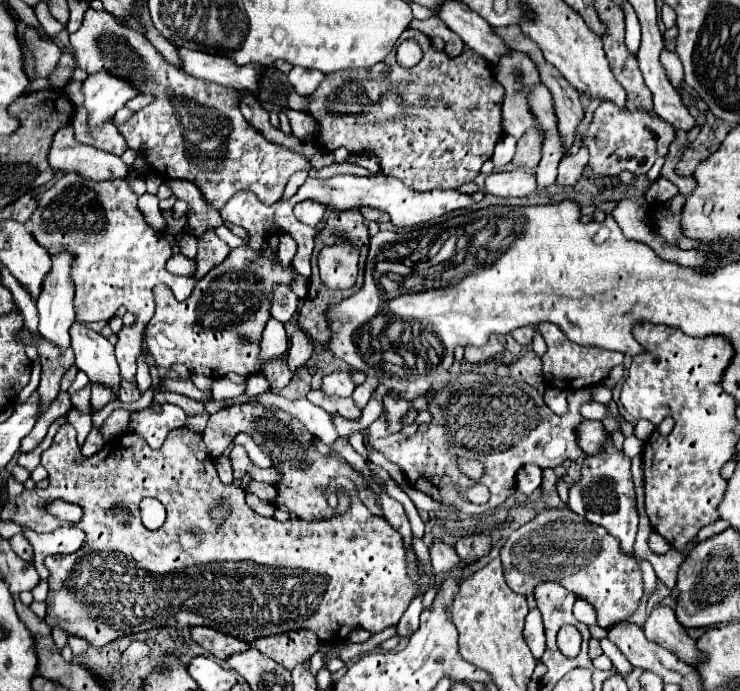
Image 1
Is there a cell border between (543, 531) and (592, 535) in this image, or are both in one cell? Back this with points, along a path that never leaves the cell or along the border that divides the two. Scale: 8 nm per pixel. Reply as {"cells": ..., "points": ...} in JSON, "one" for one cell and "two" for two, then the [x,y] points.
{"cells":"one","points":[[568,536]]}

